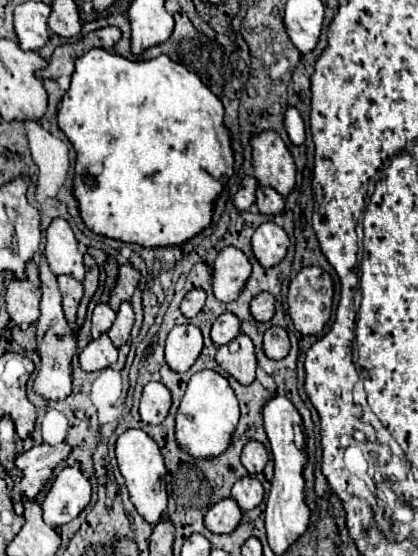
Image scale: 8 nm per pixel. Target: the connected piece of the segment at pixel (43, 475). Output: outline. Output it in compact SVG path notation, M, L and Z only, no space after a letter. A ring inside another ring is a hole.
M61 442L57 446L51 444L39 444L27 450L25 454L19 454L15 464L23 472L23 478L19 482L21 492L27 498L35 498L45 482L53 476L53 470L71 454L71 446L67 442Z

